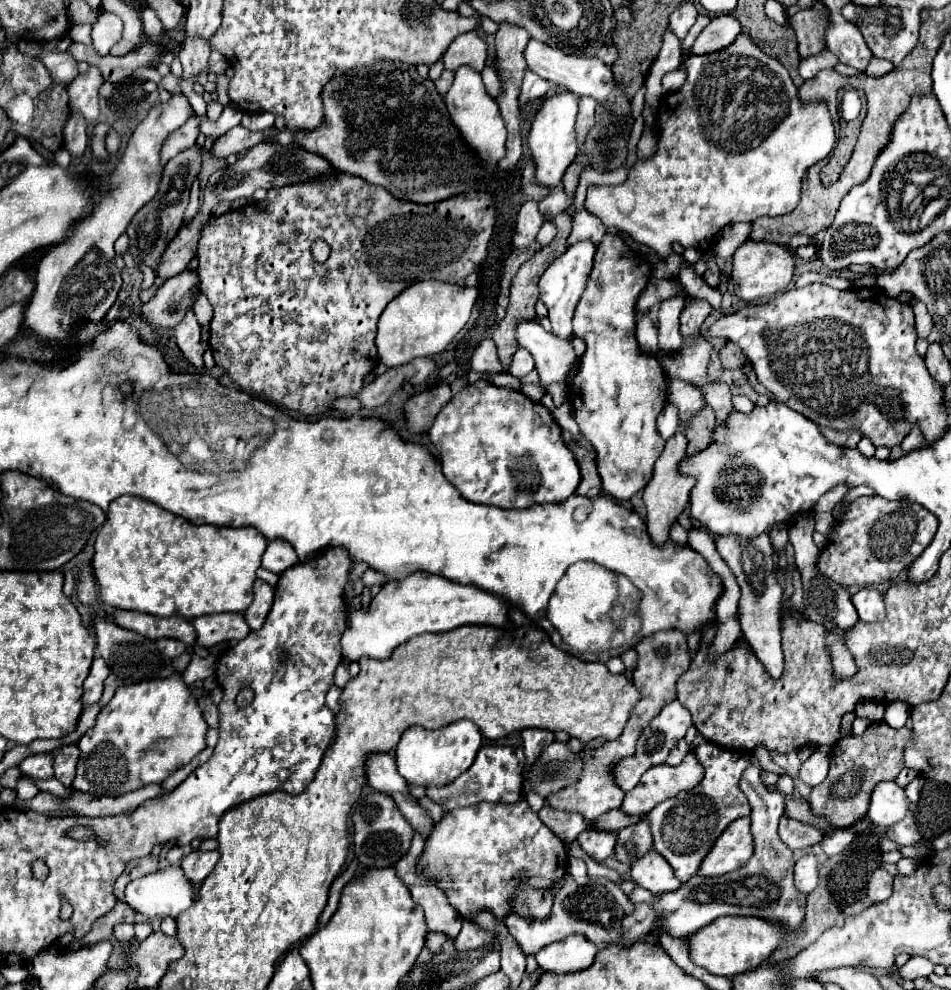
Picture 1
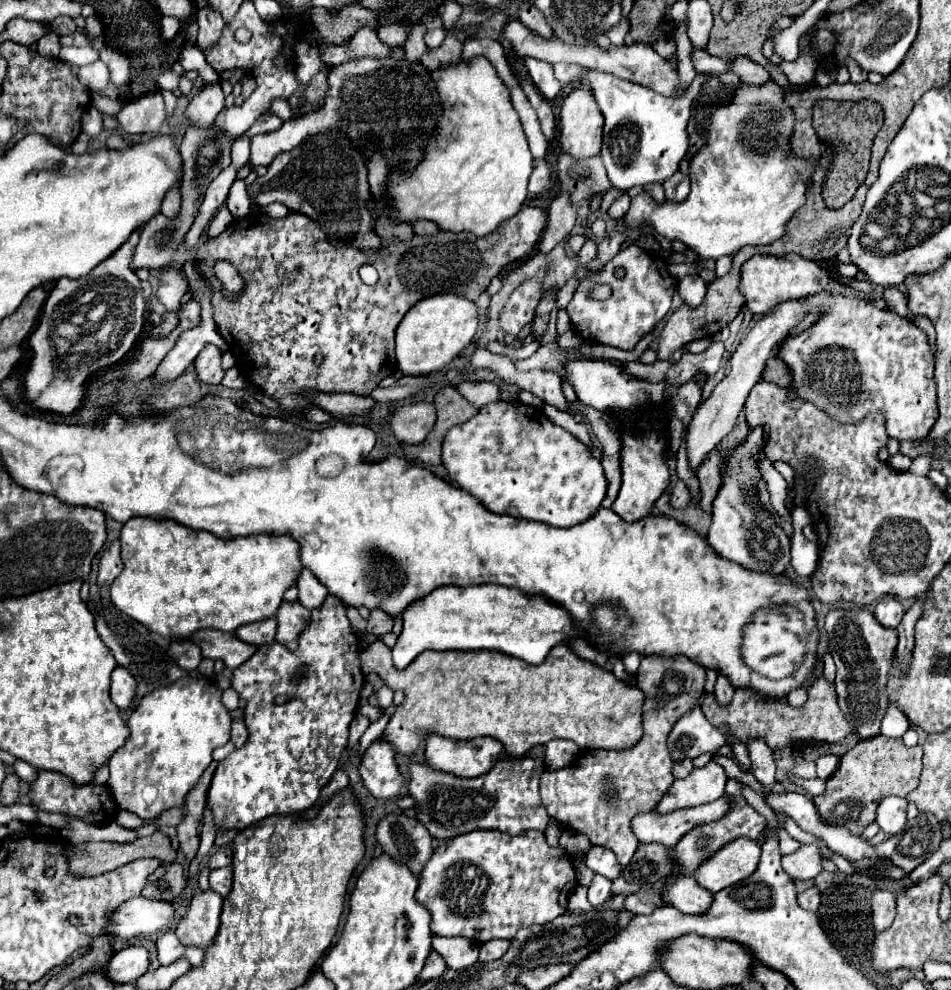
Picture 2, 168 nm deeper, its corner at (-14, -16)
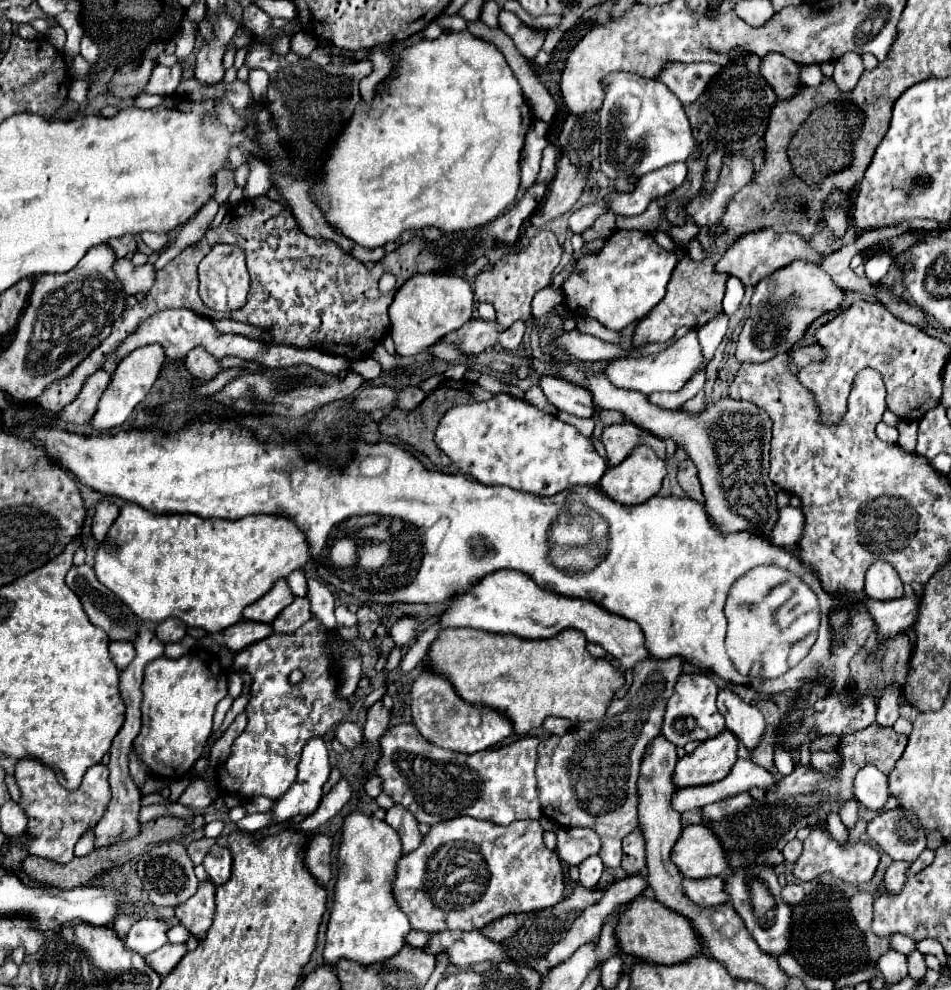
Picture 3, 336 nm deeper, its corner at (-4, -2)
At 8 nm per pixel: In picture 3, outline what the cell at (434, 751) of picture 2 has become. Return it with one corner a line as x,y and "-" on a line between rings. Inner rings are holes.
427,666
413,682
409,696
415,726
425,740
441,748
473,754
495,746
513,732
513,722
509,722
509,718
497,714
497,710
489,710
489,706
469,706
467,702
461,702
461,698
457,698
457,692
453,692
453,684
447,682
443,674
431,672

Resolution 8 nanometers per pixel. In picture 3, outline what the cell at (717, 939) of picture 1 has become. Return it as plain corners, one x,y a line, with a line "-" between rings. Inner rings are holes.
637,896
637,900
631,900
625,908
617,912
617,930
615,930
617,946
623,954
633,956
643,962
655,962
655,964
679,964
691,956
697,956
703,952
703,946
691,926
691,922
665,908
661,902
647,898
647,896

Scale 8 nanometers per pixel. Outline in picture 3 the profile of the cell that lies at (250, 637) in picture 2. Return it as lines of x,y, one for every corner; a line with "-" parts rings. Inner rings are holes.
283,578
281,582
277,582
277,586
273,586
273,590
269,590
269,594
265,594
265,598
259,598
257,602
253,602
253,606
247,606
243,610
243,618
271,624
273,618
277,618
277,614
285,606
289,606
289,602
293,602
293,598
295,594
291,592
287,578

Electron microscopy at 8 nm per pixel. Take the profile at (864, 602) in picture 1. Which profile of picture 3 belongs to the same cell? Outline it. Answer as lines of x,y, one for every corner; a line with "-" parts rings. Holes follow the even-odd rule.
877,560
869,570
865,578
865,594
871,600
895,600
903,596
903,582
897,574
897,570

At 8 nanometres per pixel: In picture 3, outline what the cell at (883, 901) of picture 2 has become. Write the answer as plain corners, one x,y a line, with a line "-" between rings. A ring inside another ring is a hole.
857,892
851,900
849,900
849,910
851,916
857,924
857,928
867,930
871,928
871,920
873,920
873,896
867,892

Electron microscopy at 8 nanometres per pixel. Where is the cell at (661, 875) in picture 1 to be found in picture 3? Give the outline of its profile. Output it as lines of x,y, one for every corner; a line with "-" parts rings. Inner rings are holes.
725,874
711,876
711,878
701,878
701,880
683,880
683,890
685,894
697,902
697,906
703,908
717,908
729,904
729,896
725,894

